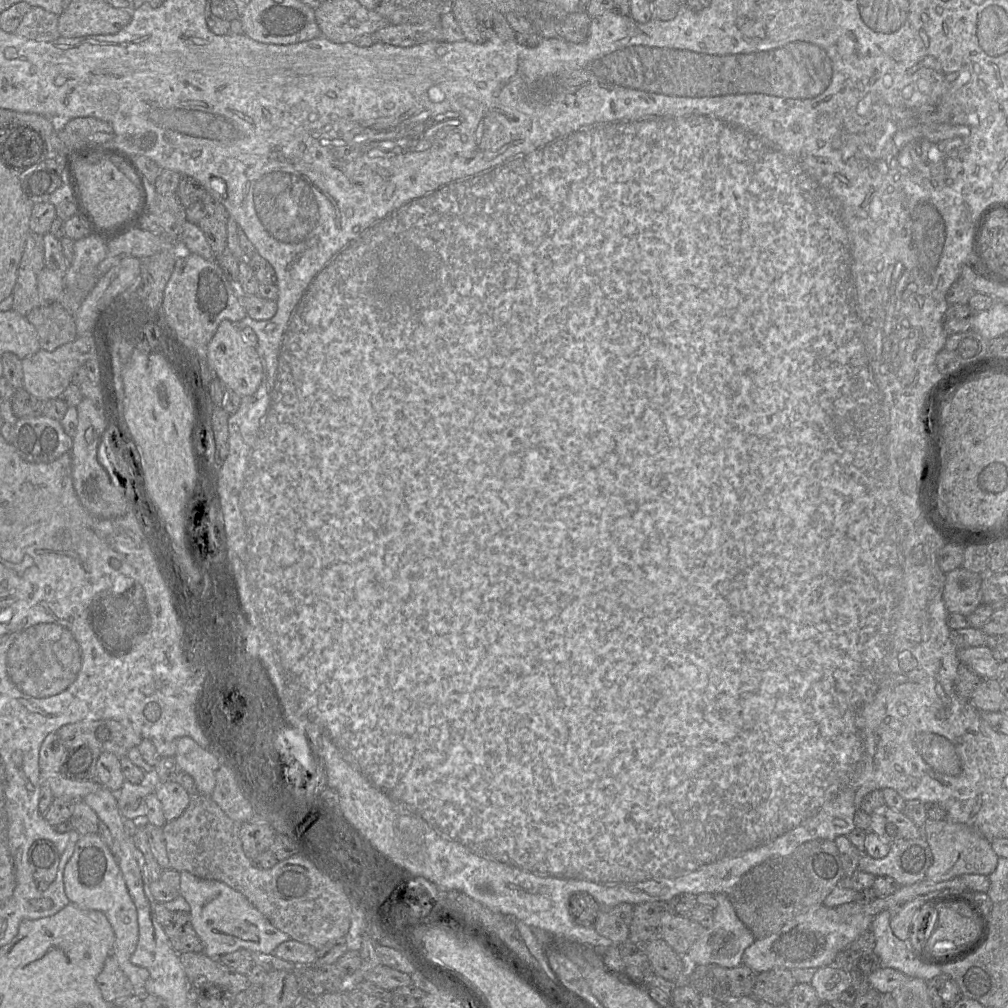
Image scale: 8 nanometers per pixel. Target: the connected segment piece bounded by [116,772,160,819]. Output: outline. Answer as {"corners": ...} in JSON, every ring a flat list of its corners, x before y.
{"corners":[[146,772,144,777,140,784,132,784,125,780,116,793,118,808,124,819,142,818,147,814,146,796,154,793,160,781,153,780]]}

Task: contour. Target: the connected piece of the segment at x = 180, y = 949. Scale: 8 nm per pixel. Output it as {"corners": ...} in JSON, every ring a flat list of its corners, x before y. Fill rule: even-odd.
{"corners":[[174,911,164,931,173,949,177,953,204,952,204,945,194,930,189,912]]}

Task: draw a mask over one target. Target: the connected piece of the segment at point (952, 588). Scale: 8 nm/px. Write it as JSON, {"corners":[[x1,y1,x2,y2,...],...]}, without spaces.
{"corners":[[962,566,946,573,943,601,947,611,969,616,981,603,981,582,981,576]]}

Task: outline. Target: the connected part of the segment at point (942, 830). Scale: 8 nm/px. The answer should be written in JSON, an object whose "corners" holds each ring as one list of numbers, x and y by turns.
{"corners":[[927,819,922,828,922,836,932,853,932,862,924,880,938,883,963,874,989,876,997,866,999,857,992,850,990,841,966,824,955,823,948,819,937,821]]}

